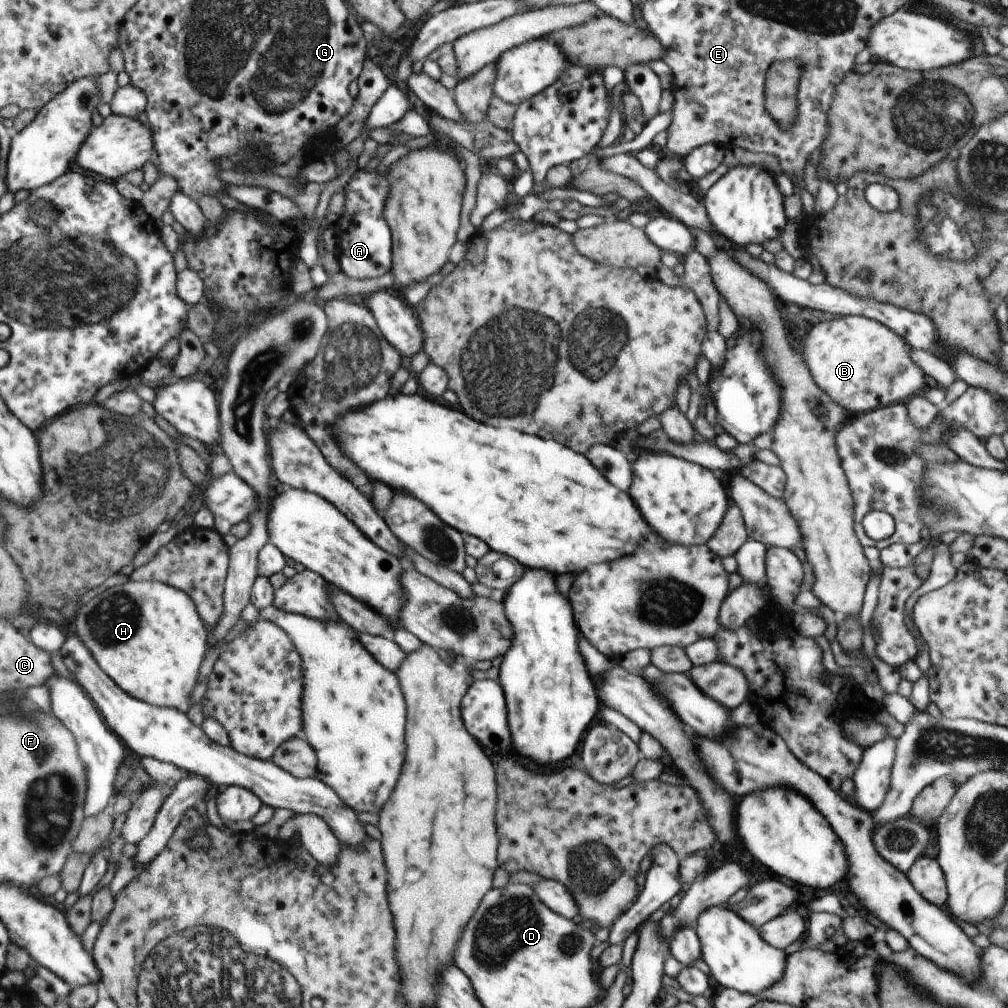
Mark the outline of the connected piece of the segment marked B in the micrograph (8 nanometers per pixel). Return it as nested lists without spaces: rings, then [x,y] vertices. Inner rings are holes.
[[[849,315],[811,326],[801,342],[800,356],[803,356],[815,384],[852,417],[861,412],[889,406],[891,402],[901,402],[907,396],[917,394],[917,390],[923,384],[923,372],[913,360],[909,362],[909,352],[911,346],[907,344],[907,340],[891,332],[887,326],[867,317]]]

